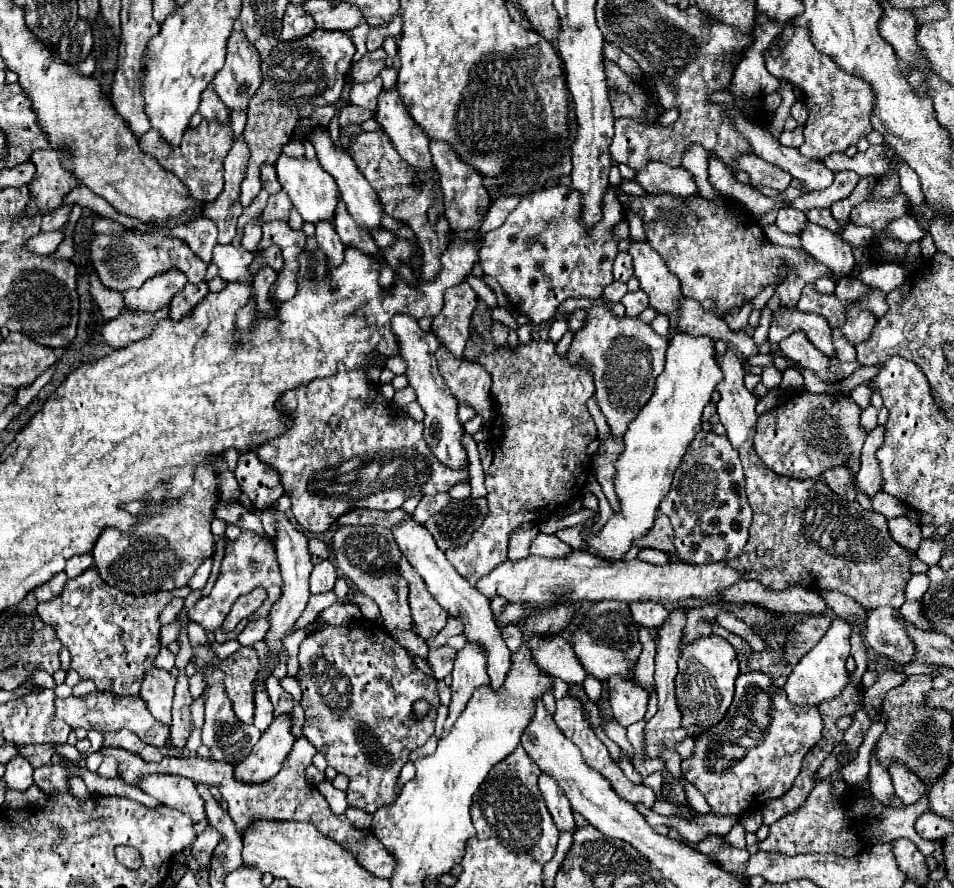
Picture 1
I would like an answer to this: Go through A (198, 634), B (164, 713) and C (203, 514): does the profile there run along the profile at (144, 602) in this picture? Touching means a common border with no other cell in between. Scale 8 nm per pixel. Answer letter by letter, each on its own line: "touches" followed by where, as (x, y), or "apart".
A: apart
B: touches (143, 678)
C: touches (123, 590)

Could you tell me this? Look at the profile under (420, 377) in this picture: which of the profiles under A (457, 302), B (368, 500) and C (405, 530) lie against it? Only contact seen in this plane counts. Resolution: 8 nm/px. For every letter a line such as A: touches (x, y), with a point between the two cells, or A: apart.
A: touches (436, 336)
B: touches (435, 456)
C: apart

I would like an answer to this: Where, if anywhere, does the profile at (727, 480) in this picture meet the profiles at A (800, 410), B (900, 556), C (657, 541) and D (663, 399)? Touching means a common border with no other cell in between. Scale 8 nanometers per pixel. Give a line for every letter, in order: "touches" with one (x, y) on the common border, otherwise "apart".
A: apart
B: touches (746, 496)
C: touches (673, 532)
D: touches (677, 466)

